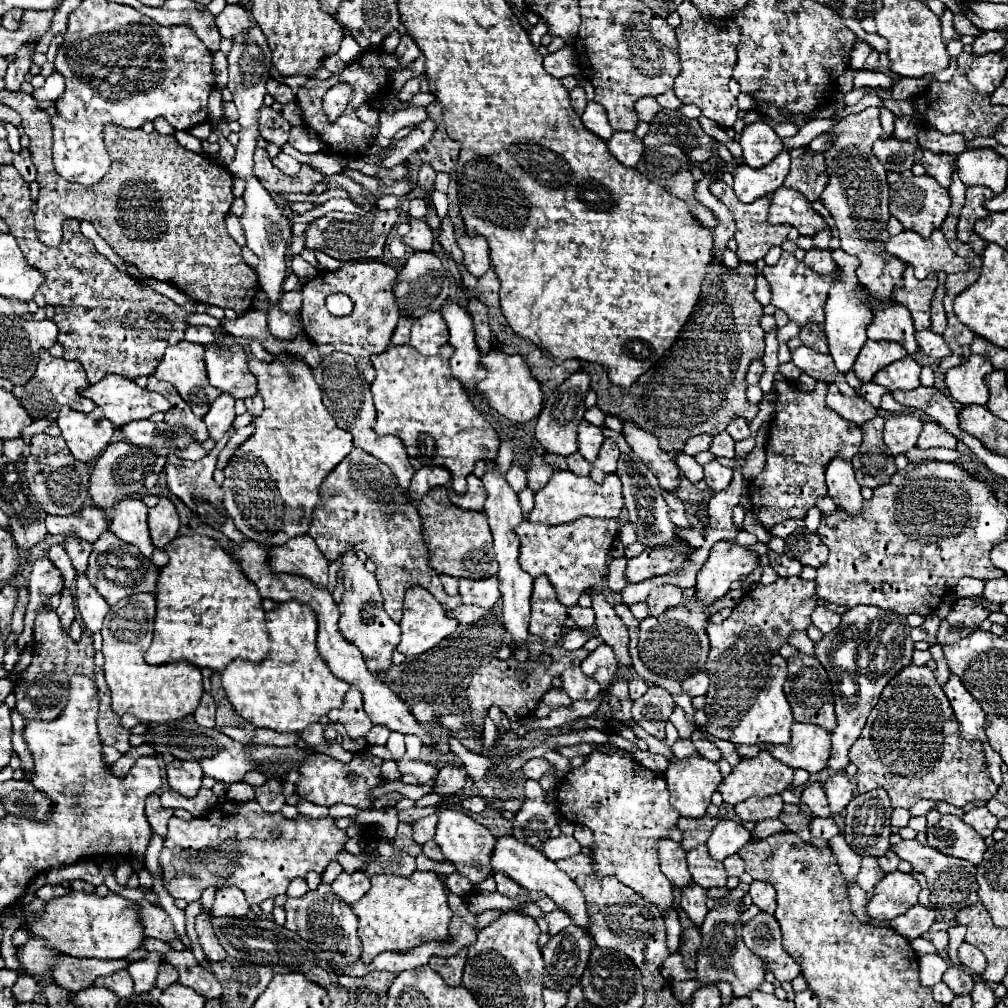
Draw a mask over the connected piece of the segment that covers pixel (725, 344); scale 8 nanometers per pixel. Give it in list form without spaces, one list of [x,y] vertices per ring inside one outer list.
[[[740,262],[740,266],[730,274],[720,274],[718,270],[708,274],[708,278],[702,282],[700,298],[672,348],[666,350],[656,366],[646,370],[630,388],[614,386],[606,378],[606,370],[602,366],[582,362],[582,370],[590,374],[590,388],[598,394],[596,406],[608,416],[616,416],[622,422],[628,420],[650,432],[658,438],[660,448],[666,452],[680,452],[684,444],[698,434],[716,436],[724,432],[734,418],[744,418],[750,422],[758,414],[758,406],[750,404],[746,398],[746,372],[756,356],[764,356],[764,330],[760,328],[760,318],[764,312],[762,304],[752,296],[756,274],[742,274],[742,270],[744,264]]]

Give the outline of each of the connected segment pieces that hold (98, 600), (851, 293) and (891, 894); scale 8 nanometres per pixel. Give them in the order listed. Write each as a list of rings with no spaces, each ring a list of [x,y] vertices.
[[[80,574],[76,580],[74,598],[76,598],[76,606],[86,628],[90,632],[100,632],[102,620],[108,614],[110,606],[104,604],[104,598],[96,592],[96,588],[90,584],[90,580],[84,574]]]
[[[841,248],[832,251],[832,258],[834,258],[836,266],[840,268],[840,276],[834,280],[834,284],[828,292],[828,300],[826,300],[826,306],[824,306],[824,312],[826,312],[824,330],[826,330],[826,336],[828,336],[830,354],[836,362],[838,372],[846,374],[846,372],[852,370],[860,348],[868,340],[866,338],[866,328],[872,322],[872,308],[868,304],[868,294],[858,292],[860,284],[858,284],[856,274],[854,274],[854,270],[858,268],[858,260]]]
[[[892,872],[888,876],[884,876],[880,880],[880,884],[876,884],[874,896],[868,900],[868,914],[874,920],[892,920],[900,914],[904,914],[908,908],[918,904],[918,894],[920,894],[920,884],[912,874],[902,874],[902,872]]]

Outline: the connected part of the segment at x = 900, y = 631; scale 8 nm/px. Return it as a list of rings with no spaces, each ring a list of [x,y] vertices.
[[[854,606],[842,614],[842,622],[830,634],[814,644],[816,658],[826,668],[834,692],[838,726],[832,732],[832,756],[828,768],[832,772],[844,770],[848,760],[848,750],[858,740],[870,710],[876,706],[884,686],[906,666],[912,664],[914,642],[910,638],[910,626],[904,616],[882,610],[876,606]]]

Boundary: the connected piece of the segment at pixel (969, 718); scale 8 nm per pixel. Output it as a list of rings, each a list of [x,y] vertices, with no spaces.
[[[950,676],[948,684],[944,686],[944,694],[948,696],[952,710],[956,714],[956,720],[960,724],[960,736],[964,740],[976,740],[976,742],[986,742],[984,734],[984,712],[980,704],[970,696],[970,692],[960,684],[958,676]]]

